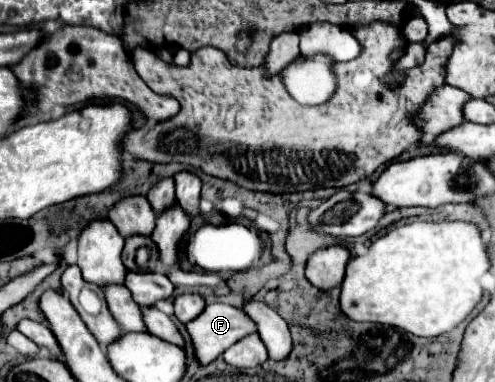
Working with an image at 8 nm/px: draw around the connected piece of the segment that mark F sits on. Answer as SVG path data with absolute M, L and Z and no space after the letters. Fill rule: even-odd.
M225 303L207 305L205 311L187 323L189 337L195 345L195 355L201 363L217 359L225 347L231 347L249 333L257 333L257 323L243 309Z

